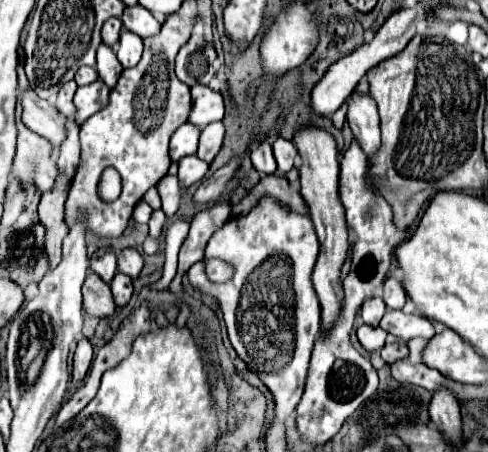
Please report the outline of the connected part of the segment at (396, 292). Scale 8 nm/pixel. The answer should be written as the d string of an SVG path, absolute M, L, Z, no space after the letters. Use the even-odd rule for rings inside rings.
M387 277L383 283L383 301L387 305L387 309L403 309L405 301L407 301L407 291L401 285L399 279L395 277Z

